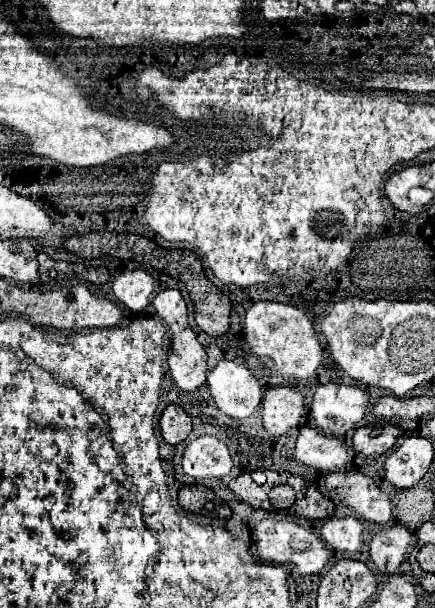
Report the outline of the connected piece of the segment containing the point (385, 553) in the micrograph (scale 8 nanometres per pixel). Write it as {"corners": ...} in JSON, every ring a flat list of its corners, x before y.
{"corners":[[395,524,378,531,370,541,370,559,380,573,398,571,406,549,410,543,410,533,403,525]]}

